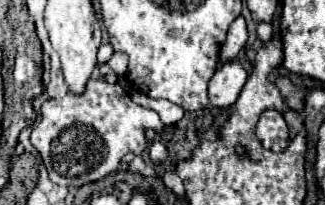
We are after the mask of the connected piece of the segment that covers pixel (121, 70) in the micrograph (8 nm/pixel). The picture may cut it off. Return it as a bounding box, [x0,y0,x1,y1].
[108,53,128,75]

